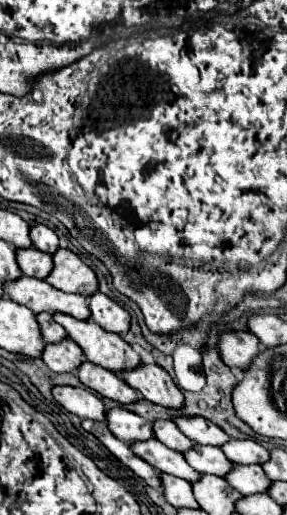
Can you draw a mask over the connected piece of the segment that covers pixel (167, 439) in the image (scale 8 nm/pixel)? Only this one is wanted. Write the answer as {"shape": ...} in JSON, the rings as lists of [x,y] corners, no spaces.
{"shape":[[[155,421],[153,423],[153,431],[155,431],[155,437],[167,445],[169,449],[177,451],[177,453],[185,453],[189,449],[193,449],[193,441],[189,441],[189,437],[185,437],[177,425],[173,425],[171,421]]]}

